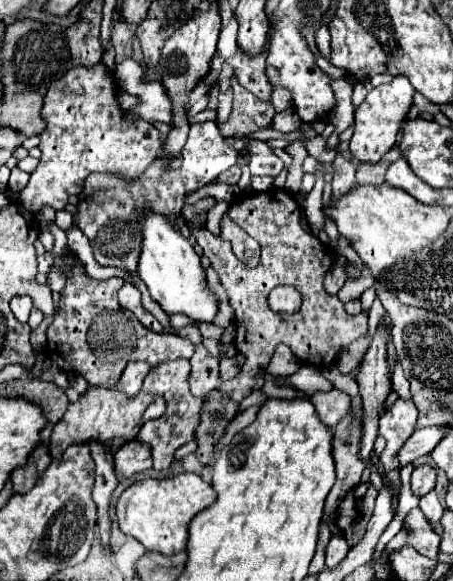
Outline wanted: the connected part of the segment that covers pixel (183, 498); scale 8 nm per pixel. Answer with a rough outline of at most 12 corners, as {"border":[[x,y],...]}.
{"border":[[199,474],[145,478],[117,500],[119,530],[147,550],[185,550],[215,502]]}

